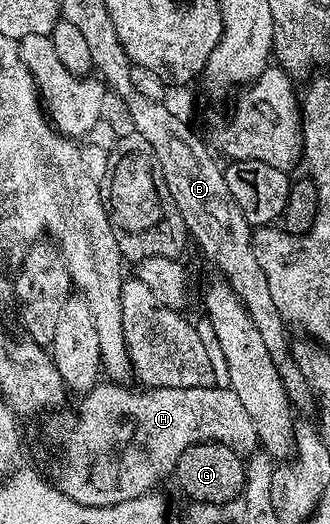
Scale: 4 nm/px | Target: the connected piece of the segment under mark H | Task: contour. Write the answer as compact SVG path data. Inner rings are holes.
M98 382L92 390L80 397L81 402L77 408L75 422L69 418L59 418L45 425L41 432L41 444L46 456L49 457L45 464L47 468L47 470L45 469L46 477L61 493L67 494L67 498L71 498L83 506L102 508L119 502L127 502L131 498L150 495L156 489L153 487L156 486L157 482L163 479L168 472L170 475L176 469L177 460L183 454L183 450L187 450L187 446L192 444L222 444L242 454L252 454L258 451L259 441L255 430L255 422L251 418L251 414L247 414L243 402L239 402L239 394L235 394L233 389L228 386L222 386L222 388L220 386L212 388L145 388L140 390L141 392L125 387L129 386L121 382Z

